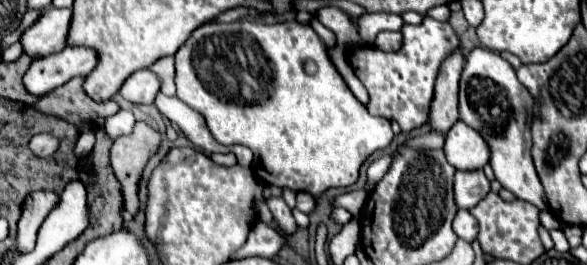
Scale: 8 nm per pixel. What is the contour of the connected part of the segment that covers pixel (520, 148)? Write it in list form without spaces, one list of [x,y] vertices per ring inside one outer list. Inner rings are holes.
[[[481,46],[473,48],[467,54],[465,68],[461,72],[459,114],[467,126],[477,130],[485,138],[491,152],[489,164],[501,186],[511,190],[517,198],[535,204],[539,210],[545,210],[547,198],[531,158],[529,122],[533,120],[533,114],[529,112],[529,108],[533,104],[529,98],[521,96],[521,90],[525,88],[521,86],[513,66],[505,58],[501,58],[499,52]]]

